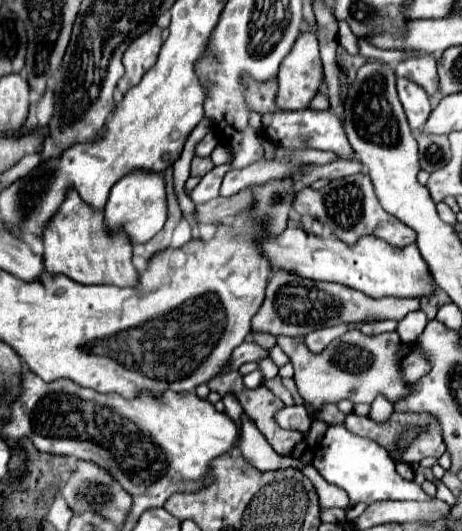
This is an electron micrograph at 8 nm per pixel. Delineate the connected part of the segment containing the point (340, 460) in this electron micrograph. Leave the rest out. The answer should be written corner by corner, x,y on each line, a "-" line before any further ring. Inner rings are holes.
344,424
328,426
320,448
316,448
314,452
314,466
324,476
324,480
346,490
354,504
372,504
378,500
432,500
414,480
404,480
396,472
394,460
380,444
356,434
348,434
348,430
344,430

